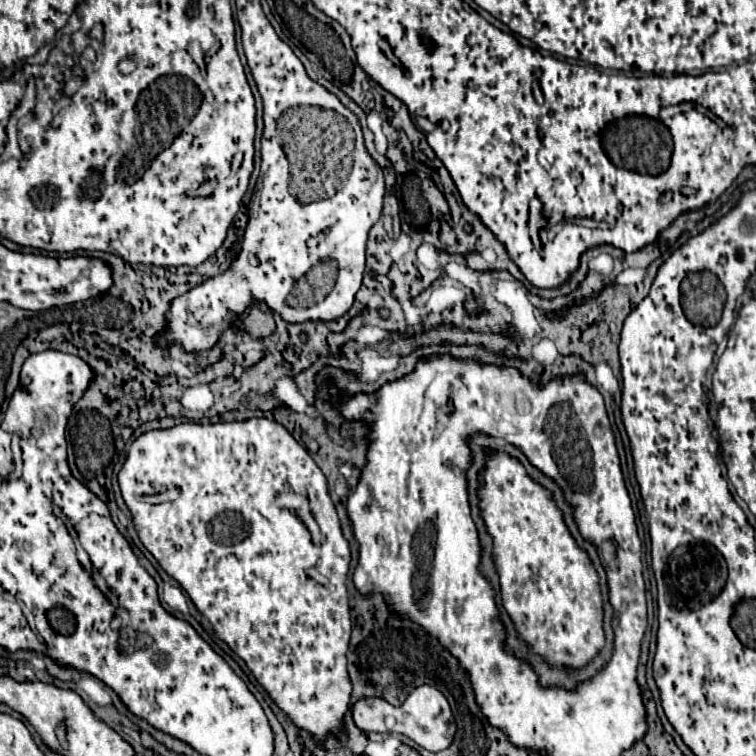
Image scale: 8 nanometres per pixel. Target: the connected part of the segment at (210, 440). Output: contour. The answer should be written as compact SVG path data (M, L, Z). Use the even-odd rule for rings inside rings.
M251 417L245 421L229 421L229 423L213 423L213 425L201 425L201 423L179 423L171 429L153 429L143 435L139 435L127 453L127 459L117 475L119 489L123 495L125 505L129 507L135 523L135 531L141 539L141 543L147 547L147 551L157 559L161 569L171 575L179 585L187 591L195 607L211 621L215 633L219 639L223 639L251 669L255 679L263 685L263 689L271 695L271 699L283 709L291 721L309 731L317 741L323 741L329 733L335 733L343 727L341 719L349 711L351 705L351 681L347 675L347 647L349 647L349 635L351 635L351 615L349 615L349 599L345 581L349 572L349 543L343 537L341 521L337 517L335 505L327 491L327 479L317 467L317 463L311 459L311 455L289 435L289 431L279 425L277 421L265 419L265 417ZM283 491L291 493L303 493L311 501L311 511L315 515L315 521L321 527L321 541L319 545L313 543L311 533L307 525L299 519L297 509L285 511L277 507L277 495Z

